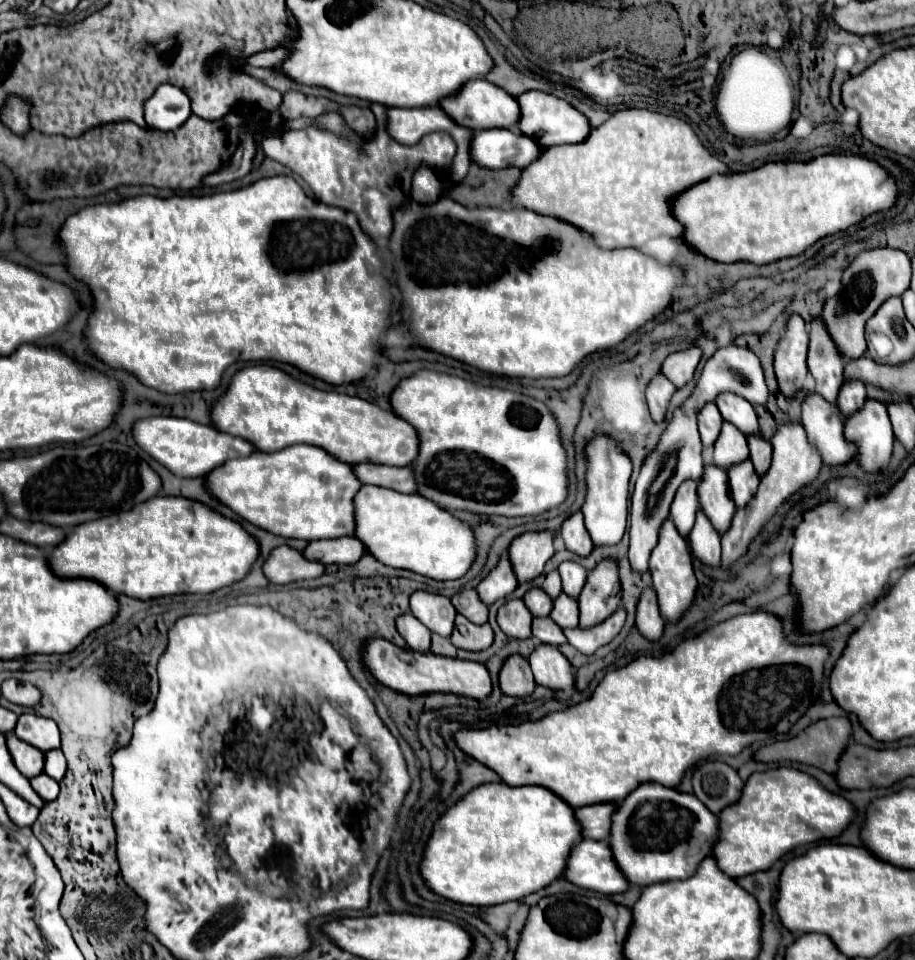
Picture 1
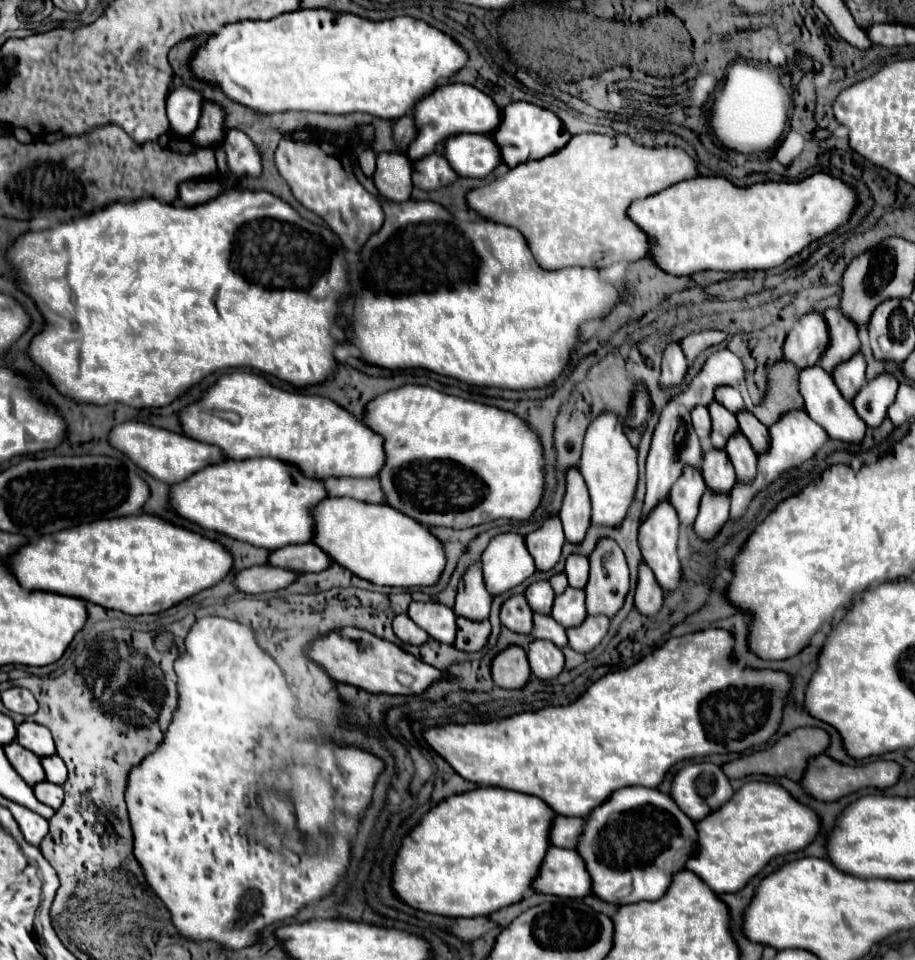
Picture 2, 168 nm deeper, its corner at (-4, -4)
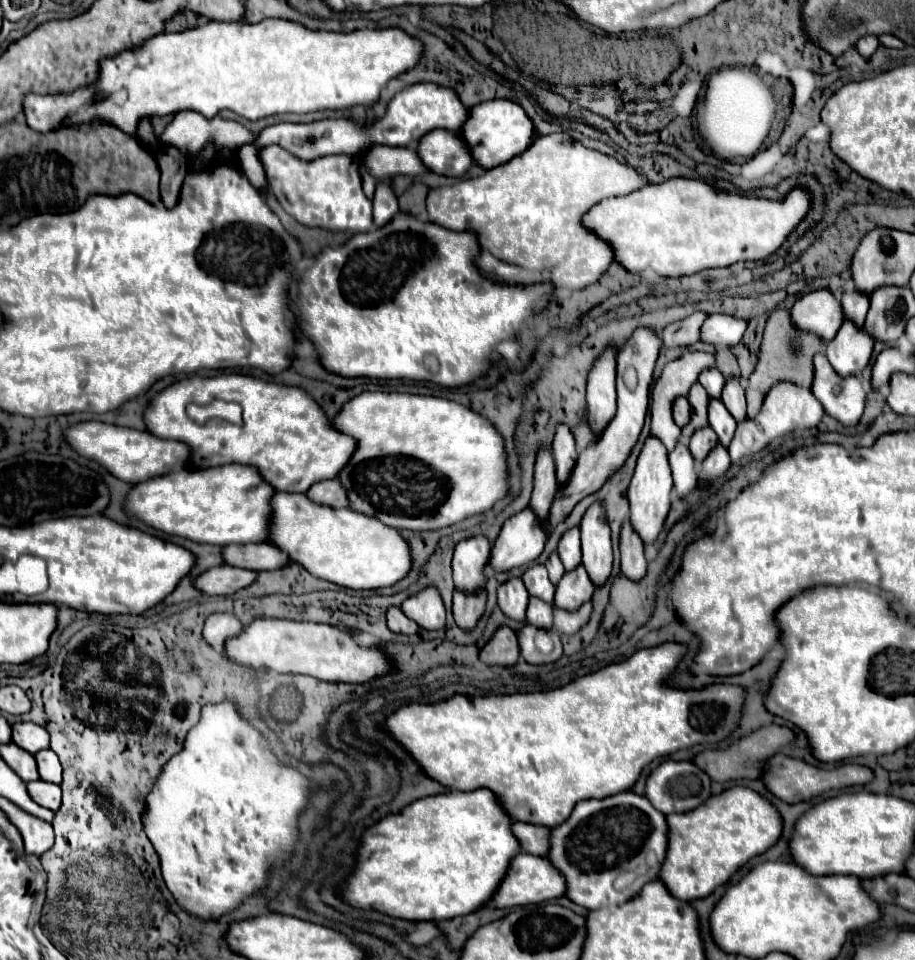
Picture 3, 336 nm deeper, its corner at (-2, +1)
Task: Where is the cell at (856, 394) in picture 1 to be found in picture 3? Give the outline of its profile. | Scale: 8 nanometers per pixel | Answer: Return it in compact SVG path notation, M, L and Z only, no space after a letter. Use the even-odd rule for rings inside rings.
M845 319L835 339L827 343L827 359L841 377L851 377L861 373L873 353L875 337L867 335L865 327L857 327L851 319Z

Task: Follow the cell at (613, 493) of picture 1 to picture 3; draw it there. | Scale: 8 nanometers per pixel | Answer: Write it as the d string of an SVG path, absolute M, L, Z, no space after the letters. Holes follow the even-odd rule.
M607 347L589 369L587 377L587 405L589 423L593 433L599 437L607 423L615 417L617 395L615 395L615 361L619 347Z

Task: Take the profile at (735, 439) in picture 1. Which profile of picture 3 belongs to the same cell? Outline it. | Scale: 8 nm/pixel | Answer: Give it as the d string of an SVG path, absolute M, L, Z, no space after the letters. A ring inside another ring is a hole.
M695 383L687 395L689 403L691 403L691 423L687 423L687 427L683 427L683 435L681 435L681 441L691 437L695 429L699 427L705 427L707 425L707 403L709 403L709 397L707 397L707 391Z

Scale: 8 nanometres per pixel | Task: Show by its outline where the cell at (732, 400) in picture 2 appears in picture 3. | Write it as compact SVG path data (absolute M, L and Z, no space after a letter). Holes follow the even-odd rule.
M709 367L707 371L701 371L699 383L705 387L705 391L707 391L711 397L719 399L719 397L721 397L721 389L723 389L723 385L725 385L725 377L721 375L721 371L719 371L717 367Z

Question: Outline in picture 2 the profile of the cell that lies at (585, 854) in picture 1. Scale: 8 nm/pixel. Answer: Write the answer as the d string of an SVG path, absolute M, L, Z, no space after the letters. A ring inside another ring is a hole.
M565 848L547 850L541 874L533 882L533 888L563 898L585 898L593 894L593 882L581 854Z

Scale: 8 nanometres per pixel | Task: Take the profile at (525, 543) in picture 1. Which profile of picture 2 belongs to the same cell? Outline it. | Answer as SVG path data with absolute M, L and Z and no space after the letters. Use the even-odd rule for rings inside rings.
M557 516L549 518L539 530L525 536L525 546L535 560L535 568L541 572L551 570L559 562L563 544L565 544L563 526Z

